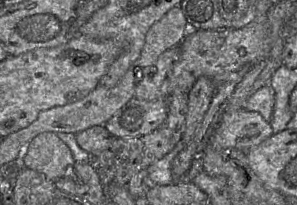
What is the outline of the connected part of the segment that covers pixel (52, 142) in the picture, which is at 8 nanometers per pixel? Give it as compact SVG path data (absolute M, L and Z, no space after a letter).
M44 132L30 143L24 157L24 167L58 181L69 174L76 160L70 147L57 133Z

